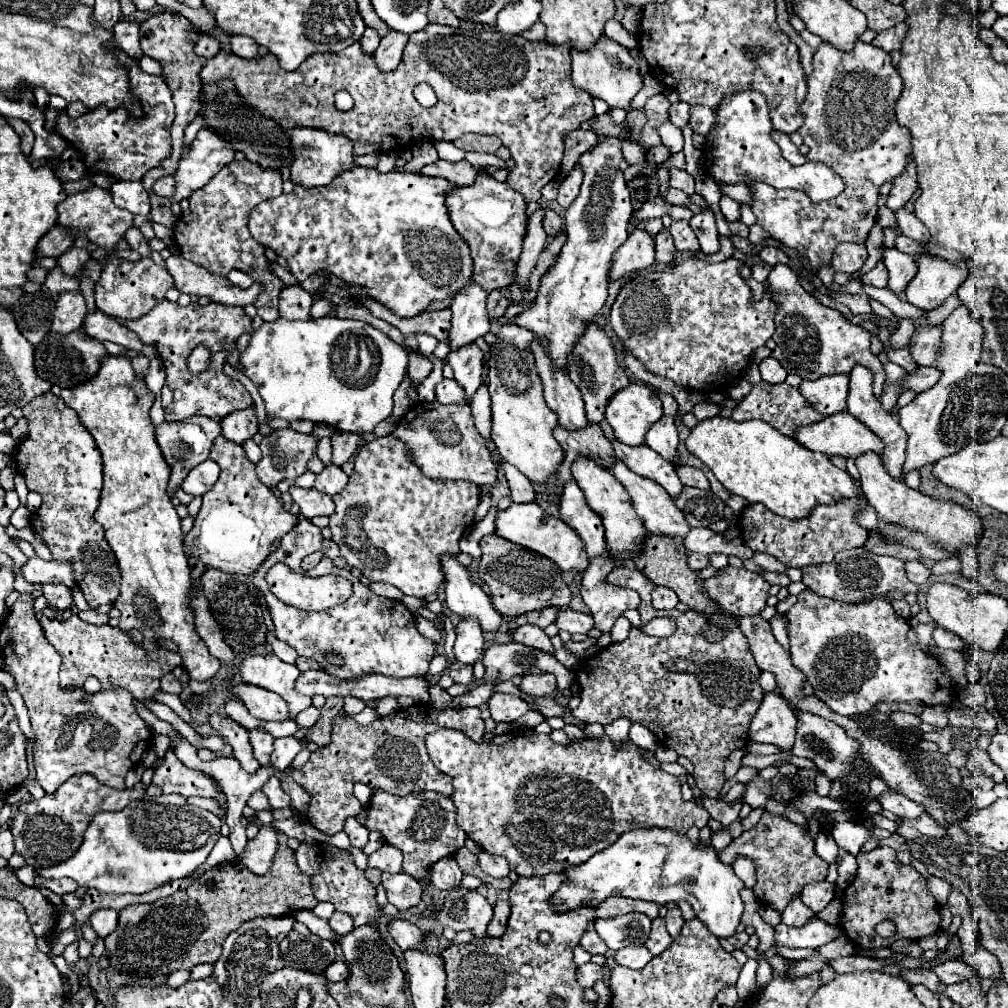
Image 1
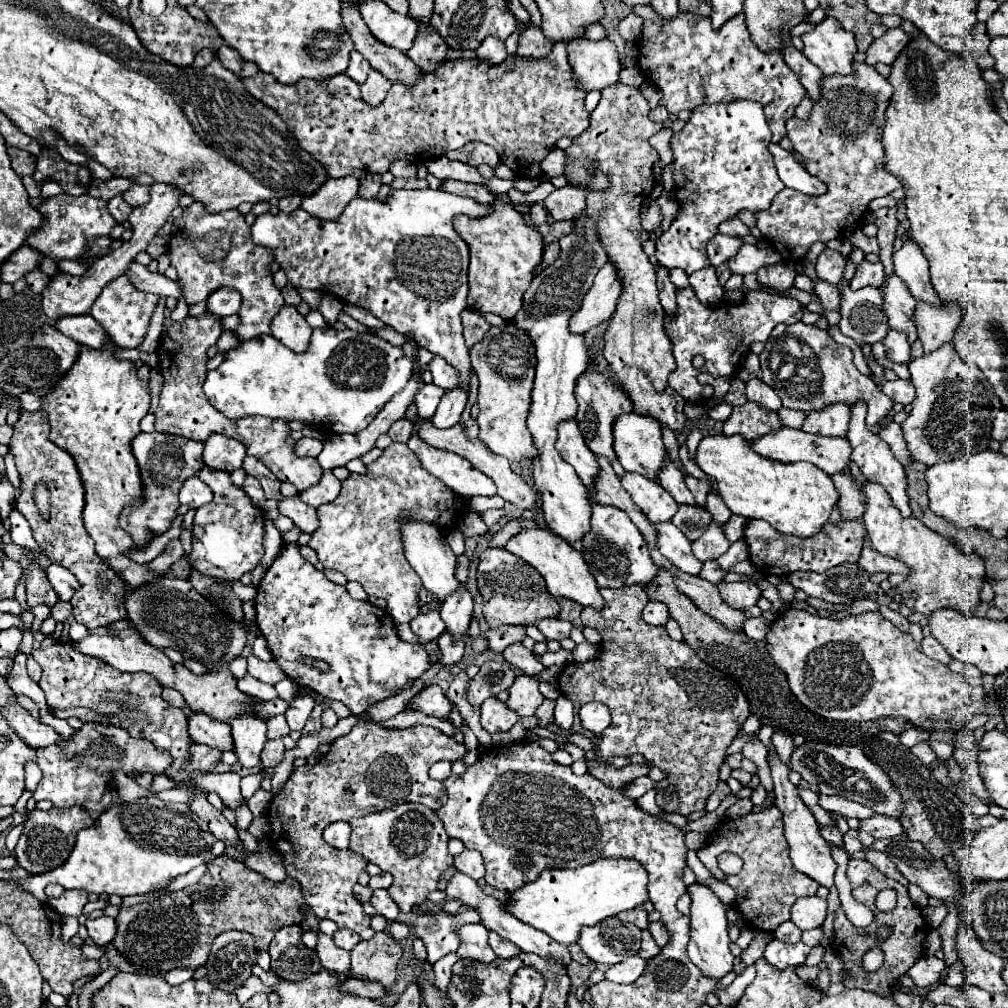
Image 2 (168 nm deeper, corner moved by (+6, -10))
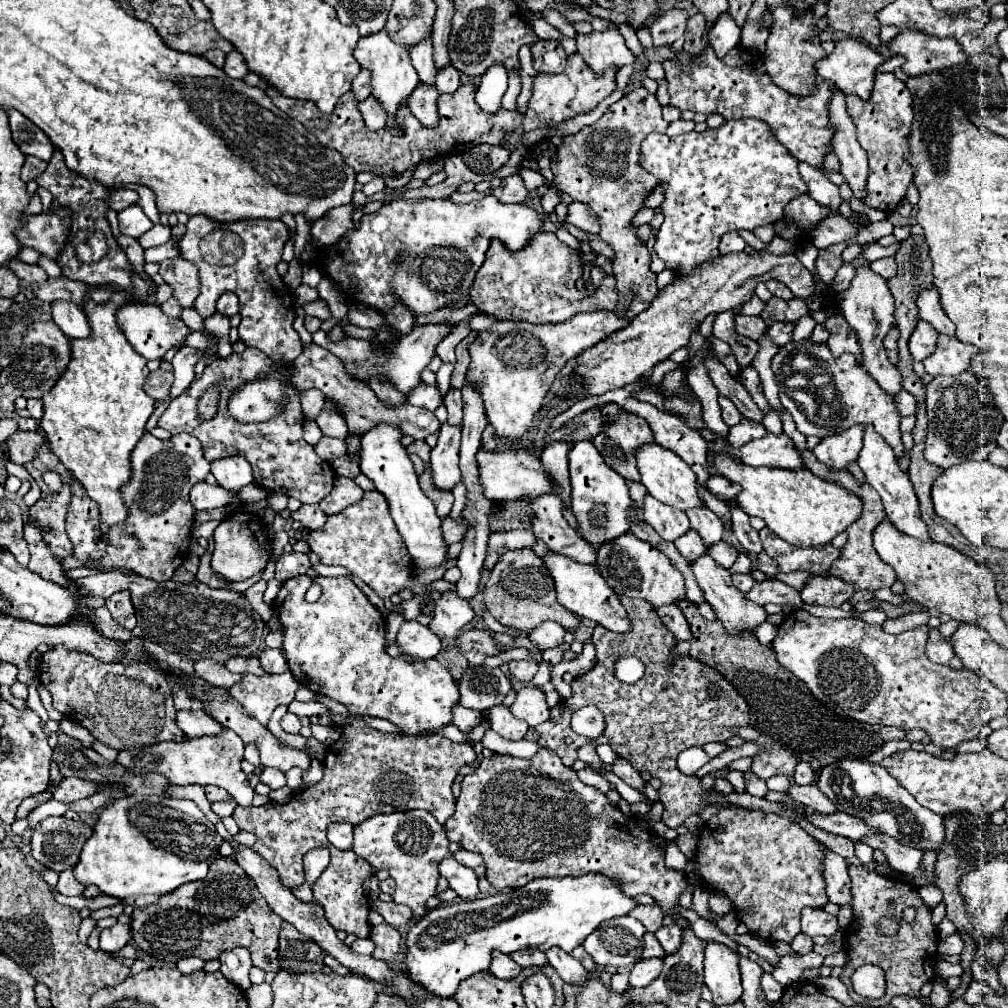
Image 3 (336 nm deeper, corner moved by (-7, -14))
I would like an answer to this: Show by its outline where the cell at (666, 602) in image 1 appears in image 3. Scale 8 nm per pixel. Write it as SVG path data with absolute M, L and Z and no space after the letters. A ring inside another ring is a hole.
M676 604L670 606L662 606L658 610L658 616L662 620L662 624L676 636L676 640L690 640L690 626L684 618L684 614L680 612L680 608Z

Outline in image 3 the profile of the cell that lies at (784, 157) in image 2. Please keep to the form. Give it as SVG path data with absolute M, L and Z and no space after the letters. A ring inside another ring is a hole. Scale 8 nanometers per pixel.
M798 162L798 172L802 176L802 180L806 182L808 186L808 194L822 206L828 206L834 210L834 214L838 212L840 208L840 192L838 192L838 186L832 184L818 168L812 168L810 164L806 162Z

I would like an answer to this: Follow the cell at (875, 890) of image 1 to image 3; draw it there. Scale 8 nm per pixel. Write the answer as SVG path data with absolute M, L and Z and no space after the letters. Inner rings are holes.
M852 864L850 866L850 878L852 878L852 910L854 910L854 920L850 928L846 930L846 954L848 954L848 964L844 966L844 972L840 980L848 986L850 996L856 1004L864 1006L888 1006L894 996L912 996L920 998L920 988L924 982L930 982L934 978L934 960L936 960L936 950L938 950L938 932L932 924L932 910L922 904L918 898L916 886L912 886L906 880L896 880L892 876L882 876L876 872L866 872L862 866ZM914 906L918 908L914 924L906 924L902 920L902 910ZM886 916L892 916L898 922L898 932L896 934L882 934L878 928L878 922ZM864 964L874 964L884 970L886 974L886 994L878 1000L866 1002L864 996L856 994L852 988L852 974L864 966Z

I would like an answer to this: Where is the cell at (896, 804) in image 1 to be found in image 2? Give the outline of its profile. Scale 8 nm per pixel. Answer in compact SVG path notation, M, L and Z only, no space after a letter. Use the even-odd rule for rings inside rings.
M819 794L819 806L827 812L835 812L835 814L841 814L841 816L847 816L847 818L867 818L867 816L873 816L873 810L869 810L867 806L861 806L857 802L849 802L847 798L841 798L841 796L823 796Z

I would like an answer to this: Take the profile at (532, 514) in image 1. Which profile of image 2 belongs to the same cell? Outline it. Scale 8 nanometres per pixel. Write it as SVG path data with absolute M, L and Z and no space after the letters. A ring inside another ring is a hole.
M531 528L531 530L525 530L517 536L513 536L505 544L505 548L511 554L529 562L545 578L545 584L547 584L547 590L549 590L551 596L569 598L569 600L573 600L581 606L589 606L593 610L603 610L605 608L605 600L599 594L595 578L589 572L583 556L577 550L573 550L563 538L557 538L553 532L545 532L541 528Z

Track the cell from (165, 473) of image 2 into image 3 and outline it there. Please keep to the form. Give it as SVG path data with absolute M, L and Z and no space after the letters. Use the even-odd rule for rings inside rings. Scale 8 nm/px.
M146 432L146 436L142 436L142 442L138 442L138 446L132 450L132 482L128 482L122 488L124 502L128 506L130 516L128 516L126 524L114 526L110 536L104 538L98 528L98 506L94 502L90 502L90 498L86 496L86 492L78 484L78 480L72 482L74 498L68 508L66 532L74 544L74 558L78 558L78 560L98 558L100 564L96 564L96 566L100 566L100 568L130 568L156 582L170 580L174 570L188 556L188 546L190 546L190 538L192 538L190 528L192 528L196 510L188 502L188 494L194 484L198 484L206 478L208 472L210 472L210 462L206 462L206 458L202 454L202 444L198 442L198 438L194 438L190 434L178 434L178 436L172 436L170 440L158 440L150 432Z

